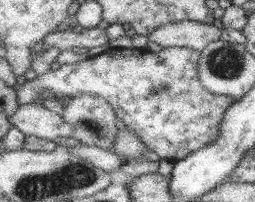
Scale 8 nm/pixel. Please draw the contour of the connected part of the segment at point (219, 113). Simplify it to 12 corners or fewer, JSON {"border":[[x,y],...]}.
{"border":[[189,47],[107,48],[16,87],[112,104],[159,159],[217,141],[238,101]]}

